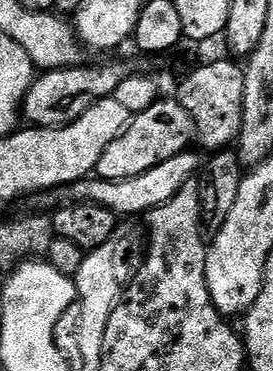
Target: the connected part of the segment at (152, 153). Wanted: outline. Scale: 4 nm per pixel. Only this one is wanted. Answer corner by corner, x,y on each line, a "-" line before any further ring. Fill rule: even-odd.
160,99
145,112
132,116
120,137
105,147
105,155
101,155
95,173
110,181
129,179
133,175
141,175
141,171
149,171
149,167
157,167
157,163
165,163
165,159
173,159
173,155
184,152
192,141
193,126
189,111
181,107
178,99

